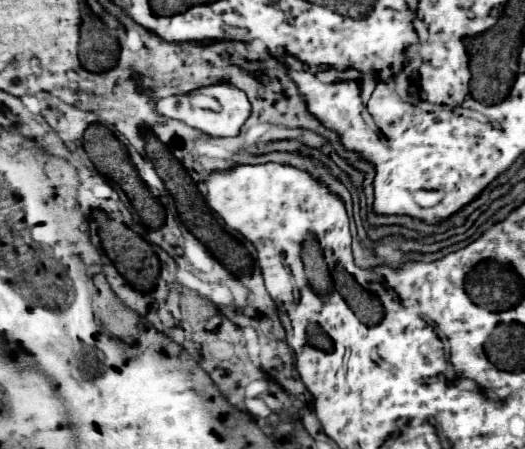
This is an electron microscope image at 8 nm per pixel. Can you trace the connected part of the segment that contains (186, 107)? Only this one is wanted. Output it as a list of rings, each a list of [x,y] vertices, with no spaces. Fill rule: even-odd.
[[[217,84],[217,86],[207,86],[205,90],[195,92],[195,96],[207,96],[217,102],[217,108],[201,108],[197,102],[182,102],[181,96],[170,96],[159,98],[155,102],[155,112],[158,116],[167,116],[172,119],[185,120],[185,123],[193,128],[209,134],[209,136],[237,136],[243,122],[251,115],[251,104],[245,94],[237,88],[231,88],[227,84]]]

